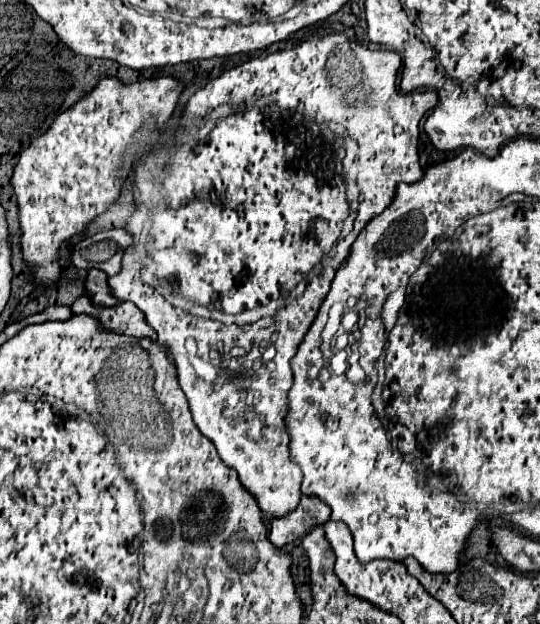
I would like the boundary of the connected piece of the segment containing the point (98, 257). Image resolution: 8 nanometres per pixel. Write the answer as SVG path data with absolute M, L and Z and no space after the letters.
M126 229L100 231L82 239L72 253L72 261L78 269L102 269L108 275L122 271L122 251L132 247L134 237Z

